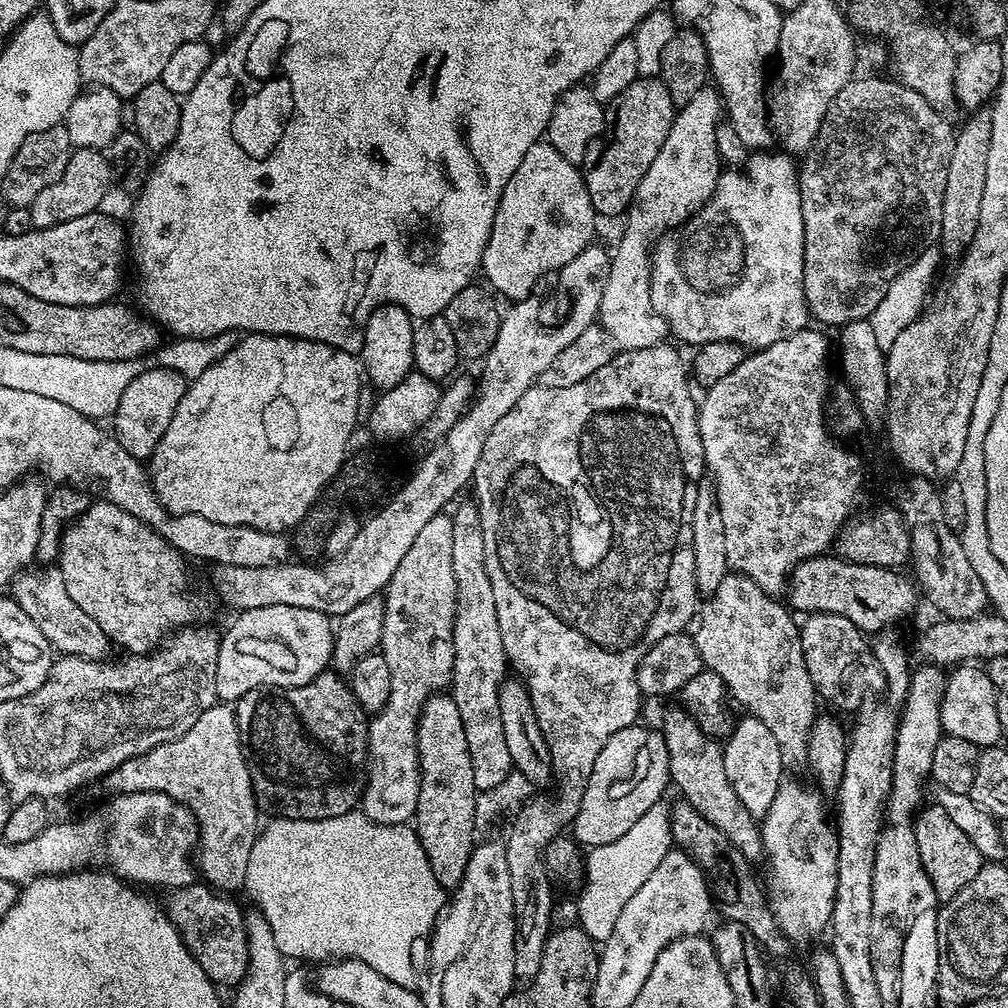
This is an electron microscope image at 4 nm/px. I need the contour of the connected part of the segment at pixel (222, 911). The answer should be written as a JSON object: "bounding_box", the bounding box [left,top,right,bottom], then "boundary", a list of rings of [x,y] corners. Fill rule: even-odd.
{"bounding_box":[166,882,247,989],"boundary":[[[193,882],[177,888],[166,903],[170,922],[178,930],[186,950],[202,966],[212,983],[221,989],[235,989],[247,972],[247,936],[245,909],[235,904],[231,895],[216,891],[203,883]]]}

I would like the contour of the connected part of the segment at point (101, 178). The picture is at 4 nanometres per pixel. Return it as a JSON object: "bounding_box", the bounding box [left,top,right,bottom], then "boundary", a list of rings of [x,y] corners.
{"bounding_box":[30,148,114,228],"boundary":[[[78,148],[68,160],[66,170],[54,186],[46,186],[38,198],[30,205],[32,212],[32,228],[49,228],[62,222],[70,222],[70,218],[78,218],[82,214],[90,214],[101,207],[100,204],[108,196],[108,187],[114,184],[113,166],[109,157],[99,148]]]}

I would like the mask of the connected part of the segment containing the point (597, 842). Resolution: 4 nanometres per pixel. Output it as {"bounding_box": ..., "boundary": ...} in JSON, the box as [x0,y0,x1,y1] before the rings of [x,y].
{"bounding_box":[570,722,670,850],"boundary":[[[637,722],[618,730],[618,734],[610,734],[598,758],[594,758],[590,782],[586,782],[580,809],[570,825],[577,844],[589,844],[592,850],[598,850],[602,845],[614,842],[614,838],[622,838],[650,806],[661,803],[663,796],[660,795],[670,788],[664,733],[643,728],[642,724]]]}

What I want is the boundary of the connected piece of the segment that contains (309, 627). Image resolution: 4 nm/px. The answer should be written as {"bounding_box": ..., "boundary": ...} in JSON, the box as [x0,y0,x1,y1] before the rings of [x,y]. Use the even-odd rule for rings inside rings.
{"bounding_box":[216,606,333,702],"boundary":[[[262,606],[261,608],[249,608],[241,611],[240,616],[228,628],[228,633],[220,636],[220,649],[218,650],[218,662],[216,663],[216,694],[221,701],[235,702],[246,695],[250,690],[262,688],[271,690],[273,688],[297,688],[306,686],[318,674],[322,674],[329,667],[332,658],[332,626],[333,621],[323,616],[318,610],[306,610],[302,606]]]}

